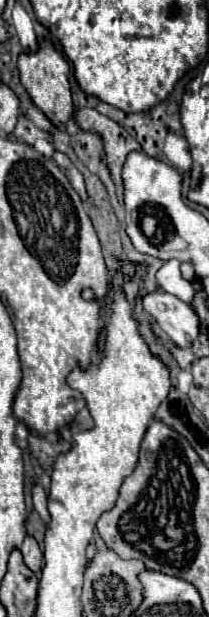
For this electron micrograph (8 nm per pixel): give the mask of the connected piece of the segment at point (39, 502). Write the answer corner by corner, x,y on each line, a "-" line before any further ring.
37,484
35,488
33,488
33,506
35,506
35,510
39,512
39,516
41,516
41,520
47,524
49,522
49,510
47,510
47,496
45,496
45,492
43,492
43,488

